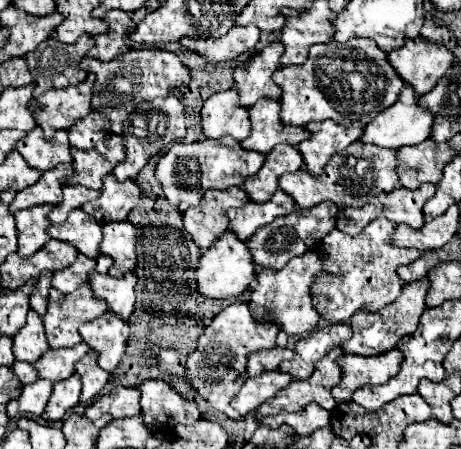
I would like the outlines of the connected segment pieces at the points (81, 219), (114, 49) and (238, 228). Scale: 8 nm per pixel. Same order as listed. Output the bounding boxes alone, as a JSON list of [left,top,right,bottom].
[[48,209,102,257],[88,9,132,61],[226,191,296,241]]

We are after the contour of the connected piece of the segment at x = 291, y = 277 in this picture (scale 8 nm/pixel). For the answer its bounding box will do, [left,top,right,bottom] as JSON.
[250,249,322,335]

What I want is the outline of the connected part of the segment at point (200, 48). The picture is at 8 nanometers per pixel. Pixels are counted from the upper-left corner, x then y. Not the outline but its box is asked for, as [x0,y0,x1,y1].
[180,27,260,63]

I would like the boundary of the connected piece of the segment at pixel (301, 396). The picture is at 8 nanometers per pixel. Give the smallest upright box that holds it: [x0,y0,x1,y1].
[256,347,344,417]

